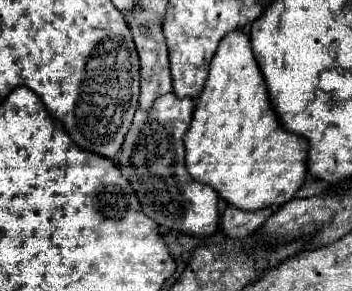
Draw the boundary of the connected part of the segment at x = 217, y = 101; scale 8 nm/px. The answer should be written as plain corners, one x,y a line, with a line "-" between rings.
232,31
220,41
216,55
210,61
210,73
194,109
190,129
184,135
184,145
186,167
192,179
202,185
210,185
226,203
242,211
258,211
270,205
284,205
304,183
308,143
306,139
284,131
278,123
276,113
268,101
262,73
252,55
250,39
244,31

